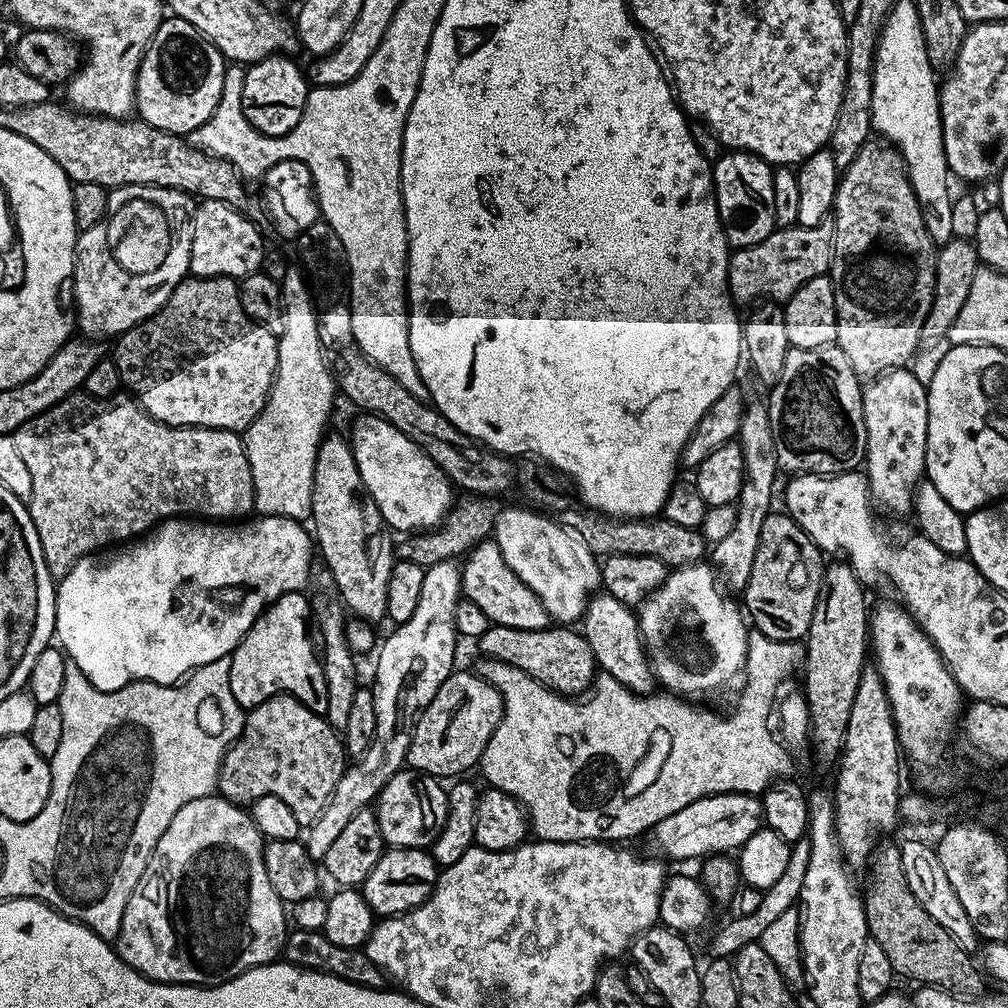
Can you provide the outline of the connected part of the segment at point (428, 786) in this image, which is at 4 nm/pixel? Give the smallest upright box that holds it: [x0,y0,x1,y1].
[374,766,448,849]

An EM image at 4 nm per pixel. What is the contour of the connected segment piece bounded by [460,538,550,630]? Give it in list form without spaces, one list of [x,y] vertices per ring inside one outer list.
[[[486,539],[467,553],[460,568],[460,586],[467,600],[477,604],[492,624],[518,630],[542,630],[549,627],[546,607],[538,594],[534,594],[534,590],[530,590],[530,586],[526,586],[526,582],[522,582],[522,578],[518,578],[510,566],[506,566],[506,558],[502,558],[502,550],[498,550],[495,539]]]

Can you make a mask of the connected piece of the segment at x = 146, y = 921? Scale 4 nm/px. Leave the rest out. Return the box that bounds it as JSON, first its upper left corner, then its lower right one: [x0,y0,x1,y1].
[114,794,286,986]

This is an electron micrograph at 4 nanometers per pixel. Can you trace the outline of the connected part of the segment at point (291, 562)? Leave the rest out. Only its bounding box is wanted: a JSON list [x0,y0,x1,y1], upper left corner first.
[55,516,314,692]

